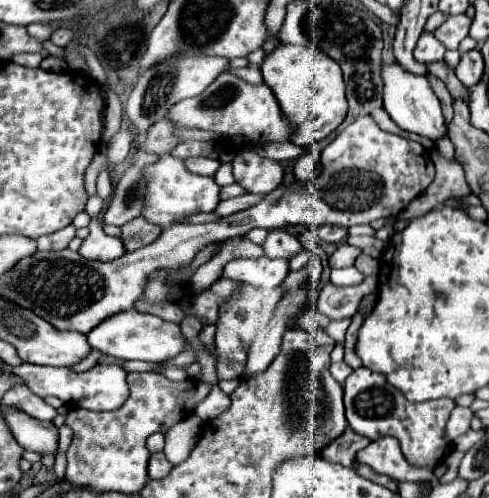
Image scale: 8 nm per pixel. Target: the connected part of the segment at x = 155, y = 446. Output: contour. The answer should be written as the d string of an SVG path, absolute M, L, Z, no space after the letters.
M160 432L151 434L151 436L149 436L146 441L146 447L149 448L150 453L161 452L161 450L164 449L164 445L165 437L164 434Z

